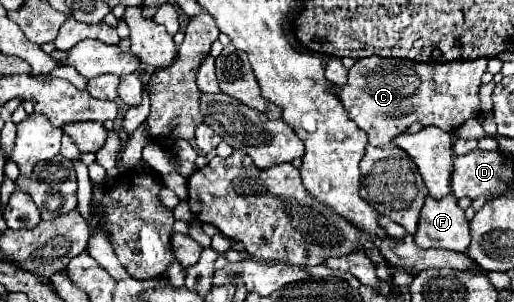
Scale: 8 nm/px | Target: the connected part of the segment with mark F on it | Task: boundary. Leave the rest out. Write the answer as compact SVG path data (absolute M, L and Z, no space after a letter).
M453 193L443 199L427 197L421 209L415 243L421 249L441 247L459 253L467 251L471 243L471 229L465 211L457 205L457 197Z

